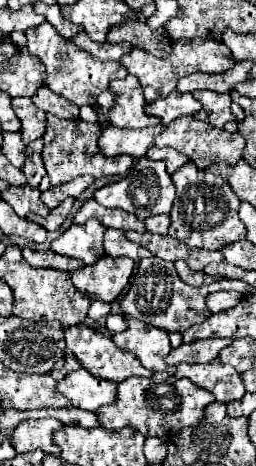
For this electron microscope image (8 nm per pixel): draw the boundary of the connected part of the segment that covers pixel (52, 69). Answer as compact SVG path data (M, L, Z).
M44 22L36 28L30 28L24 32L28 42L26 48L30 52L30 56L36 56L44 66L46 66L46 80L44 84L54 90L56 94L64 96L66 100L70 100L76 106L96 106L96 98L108 90L108 82L112 80L122 80L128 75L128 71L120 62L107 61L100 62L96 60L92 54L88 54L86 50L78 48L76 44L72 44L72 40L62 38L50 22Z

